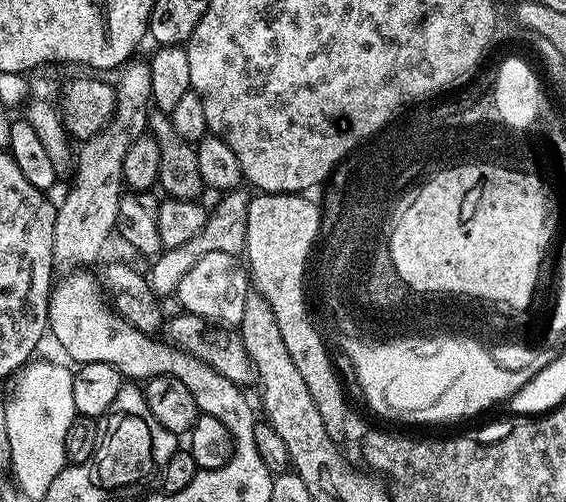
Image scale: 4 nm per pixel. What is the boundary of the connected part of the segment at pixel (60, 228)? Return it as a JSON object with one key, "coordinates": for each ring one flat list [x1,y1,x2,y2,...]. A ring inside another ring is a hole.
{"coordinates":[[131,61,121,71,115,89,117,106,110,124,100,134,81,143,81,150,76,154,72,188,62,204,57,205,56,225,53,227,53,268,57,275,70,275,89,267,117,227,119,202,124,195,124,156,132,142,145,133,149,121,151,70,149,63,136,61]]}

